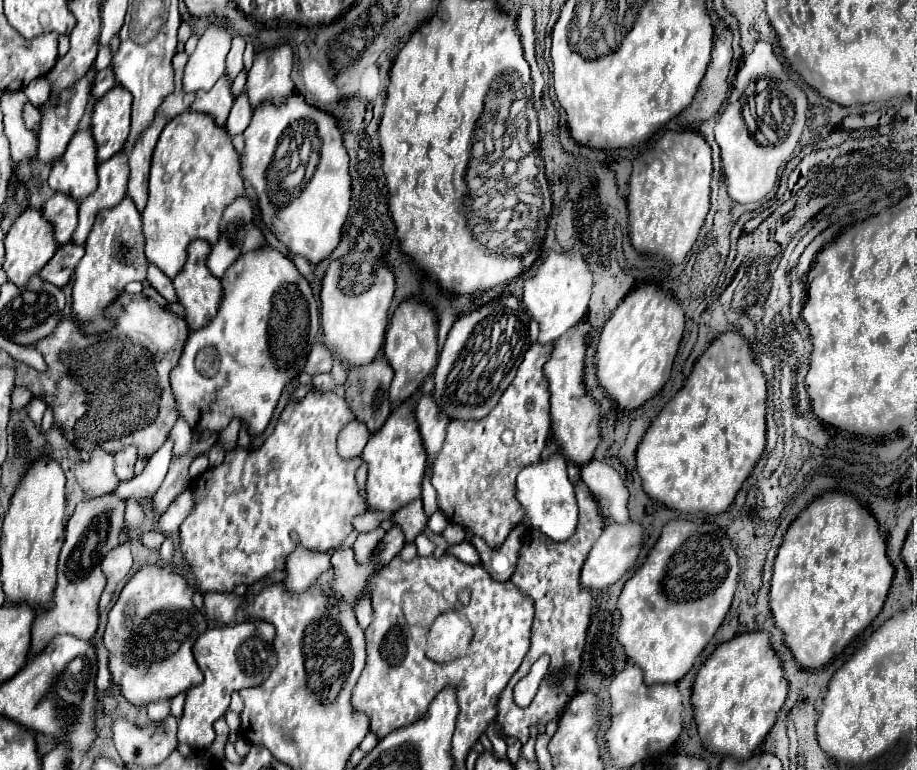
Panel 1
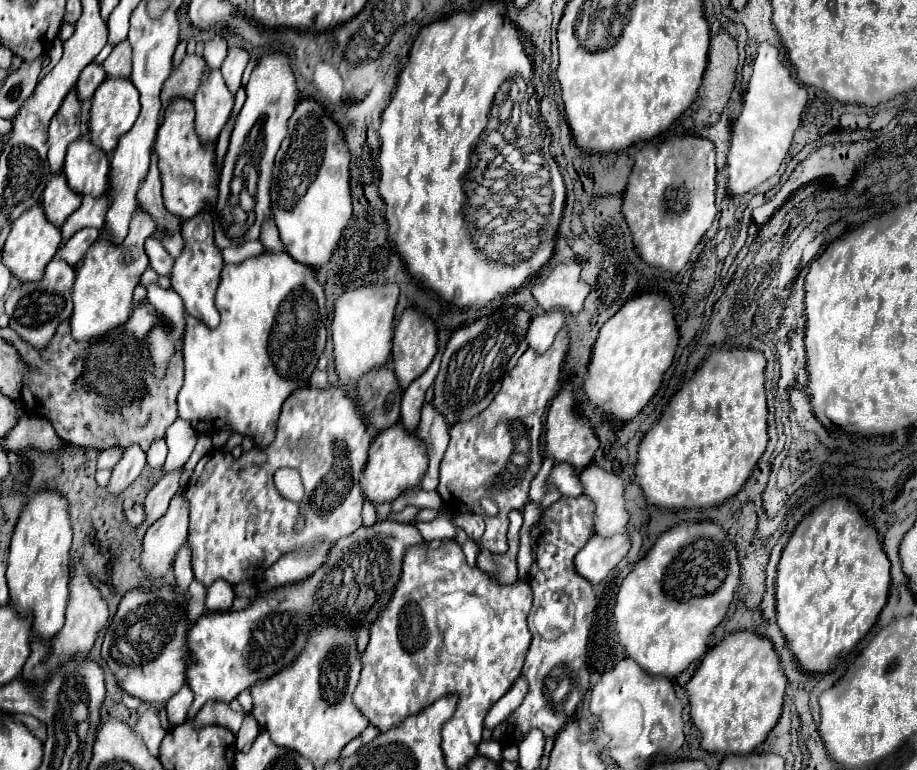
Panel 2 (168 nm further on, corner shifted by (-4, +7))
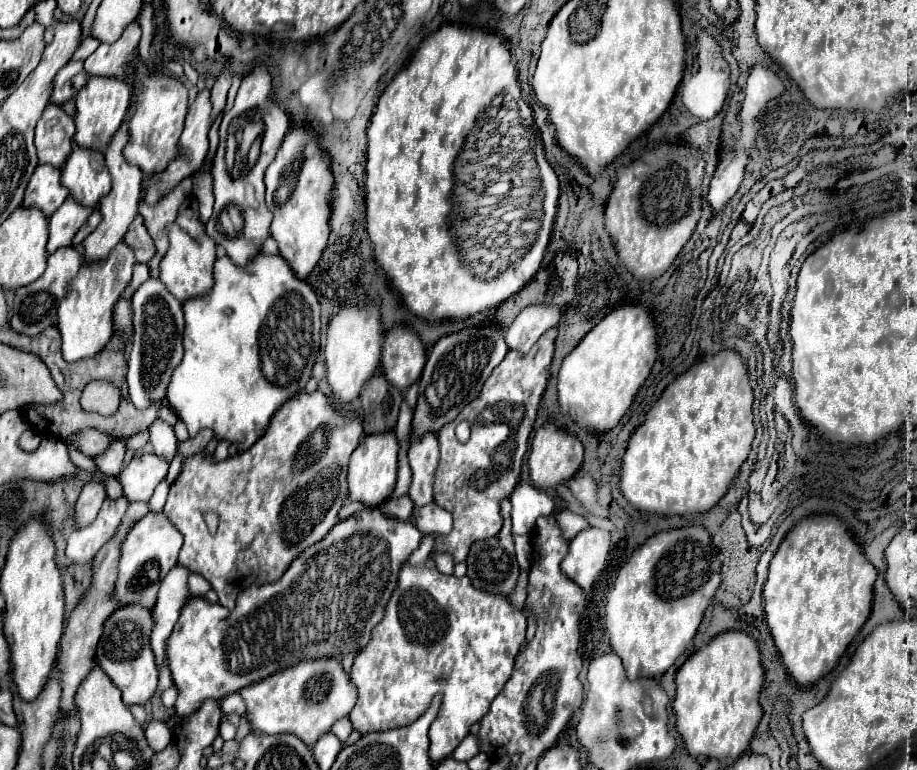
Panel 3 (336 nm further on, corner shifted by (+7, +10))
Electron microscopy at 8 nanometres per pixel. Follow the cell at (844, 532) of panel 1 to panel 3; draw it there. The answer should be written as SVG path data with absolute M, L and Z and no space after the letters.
M834 515L806 517L794 525L770 561L768 579L764 583L766 623L780 657L798 687L810 687L820 677L828 675L870 615L876 569L862 555L860 545L852 537L844 537L844 529L842 521Z

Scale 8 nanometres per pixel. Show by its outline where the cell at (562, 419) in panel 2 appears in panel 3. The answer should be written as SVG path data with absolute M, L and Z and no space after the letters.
M546 423L544 427L540 427L536 431L536 435L532 439L532 449L530 449L530 457L528 457L532 483L538 489L556 489L558 485L564 485L580 469L582 455L584 455L584 447L578 437L558 429L554 423Z

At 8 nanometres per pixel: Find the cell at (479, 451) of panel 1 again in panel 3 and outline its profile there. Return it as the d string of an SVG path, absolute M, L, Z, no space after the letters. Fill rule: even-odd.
M548 329L548 333L540 337L540 341L534 345L530 353L518 355L516 351L508 351L504 361L492 371L492 375L484 383L476 401L464 407L454 421L444 425L444 429L436 433L440 441L440 463L434 473L434 503L452 511L454 527L448 535L434 535L434 551L448 551L454 557L454 563L466 561L466 555L474 541L490 539L502 527L500 501L510 497L510 493L514 491L520 479L522 459L528 451L528 437L532 433L536 413L540 407L540 399L548 381L548 369L550 369L550 361L554 355L554 339L556 339L556 329ZM458 421L468 421L472 427L470 439L466 443L460 443L454 435L454 427L458 425Z

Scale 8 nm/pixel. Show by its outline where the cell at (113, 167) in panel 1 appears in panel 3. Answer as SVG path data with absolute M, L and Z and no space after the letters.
M68 197L58 209L56 213L48 219L48 253L54 253L60 247L68 247L72 243L72 237L76 235L76 231L86 223L86 219L90 217L92 209L80 205L78 201L74 201L72 197Z

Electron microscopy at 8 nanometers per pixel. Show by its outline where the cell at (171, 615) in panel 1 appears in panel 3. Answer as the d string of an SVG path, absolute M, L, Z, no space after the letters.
M140 605L116 609L104 623L104 633L98 643L96 659L98 665L110 675L114 685L120 687L126 705L144 705L154 695L158 685L158 669L154 663L154 653L150 649L152 625L152 611Z

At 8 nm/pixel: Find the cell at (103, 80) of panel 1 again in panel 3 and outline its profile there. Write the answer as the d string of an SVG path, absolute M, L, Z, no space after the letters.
M68 61L54 77L52 81L52 97L50 101L56 105L64 105L66 101L70 101L78 89L86 83L88 75L84 73L82 61Z

